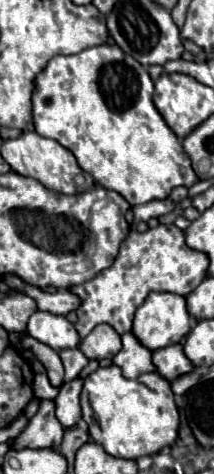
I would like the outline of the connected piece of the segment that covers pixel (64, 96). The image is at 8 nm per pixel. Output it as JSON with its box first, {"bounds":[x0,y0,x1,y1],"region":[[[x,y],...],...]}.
{"bounds":[31,44,197,206],"region":[[[101,44],[73,56],[53,56],[37,76],[31,100],[35,132],[57,140],[63,148],[73,152],[83,172],[91,174],[103,188],[119,192],[131,206],[167,198],[173,188],[191,188],[197,182],[191,160],[183,152],[179,138],[153,104],[153,80],[147,68],[125,54],[117,44]]]}

